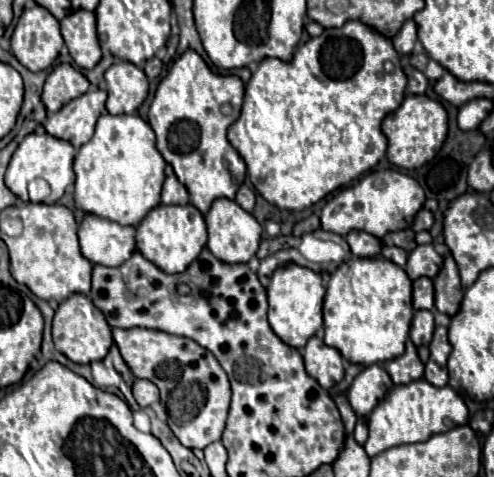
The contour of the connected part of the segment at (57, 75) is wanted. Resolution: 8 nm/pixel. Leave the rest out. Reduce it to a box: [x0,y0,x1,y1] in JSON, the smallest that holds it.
[42,64,90,112]

